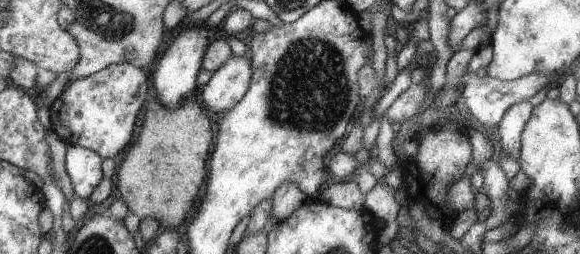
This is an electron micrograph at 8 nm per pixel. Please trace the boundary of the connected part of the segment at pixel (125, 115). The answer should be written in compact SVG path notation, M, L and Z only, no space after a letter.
M122 63L107 66L92 76L69 81L61 95L48 107L51 130L69 147L78 145L97 152L101 158L114 159L133 140L137 116L149 94L147 74Z

